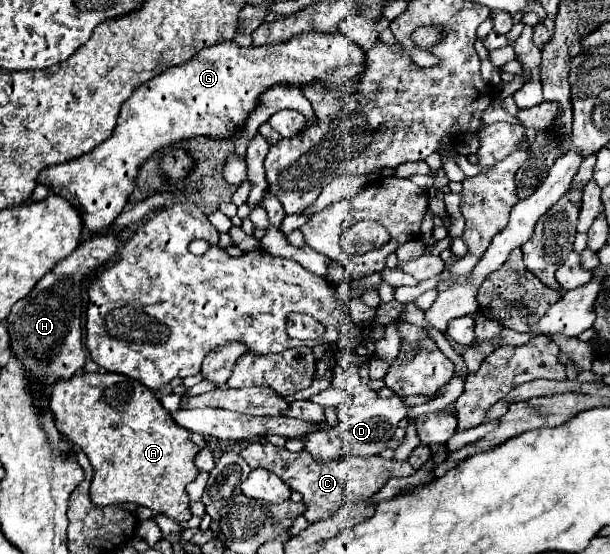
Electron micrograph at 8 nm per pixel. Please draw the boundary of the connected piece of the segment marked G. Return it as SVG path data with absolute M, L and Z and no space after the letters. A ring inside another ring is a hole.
M305 33L281 45L245 47L245 49L237 47L233 41L217 43L193 55L189 63L167 69L163 75L153 77L149 83L137 87L137 91L133 91L133 95L123 103L117 127L107 141L97 145L93 151L81 155L81 159L71 159L61 165L47 167L45 171L41 171L39 183L51 187L55 195L63 195L67 201L77 205L77 211L81 213L83 219L83 227L91 233L97 233L109 227L123 211L127 197L135 189L135 175L141 163L145 163L145 159L157 149L169 147L181 139L191 139L191 137L211 137L211 139L229 139L235 135L239 137L249 113L255 111L255 107L259 105L261 93L265 93L273 85L301 87L309 83L325 83L335 91L341 91L341 95L349 95L349 91L357 91L357 75L361 75L363 69L365 69L365 51L355 41L347 39L343 33L331 33L331 35Z

